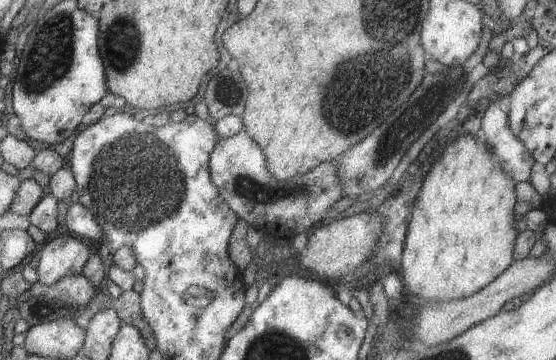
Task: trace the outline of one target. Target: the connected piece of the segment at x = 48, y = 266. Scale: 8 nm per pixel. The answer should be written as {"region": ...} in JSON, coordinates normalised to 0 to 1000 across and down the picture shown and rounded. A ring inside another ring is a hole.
{"region":[[[101,658],[83,672],[72,706],[72,781],[83,792],[104,786],[131,756],[142,761],[162,719],[160,686],[129,658]]]}

